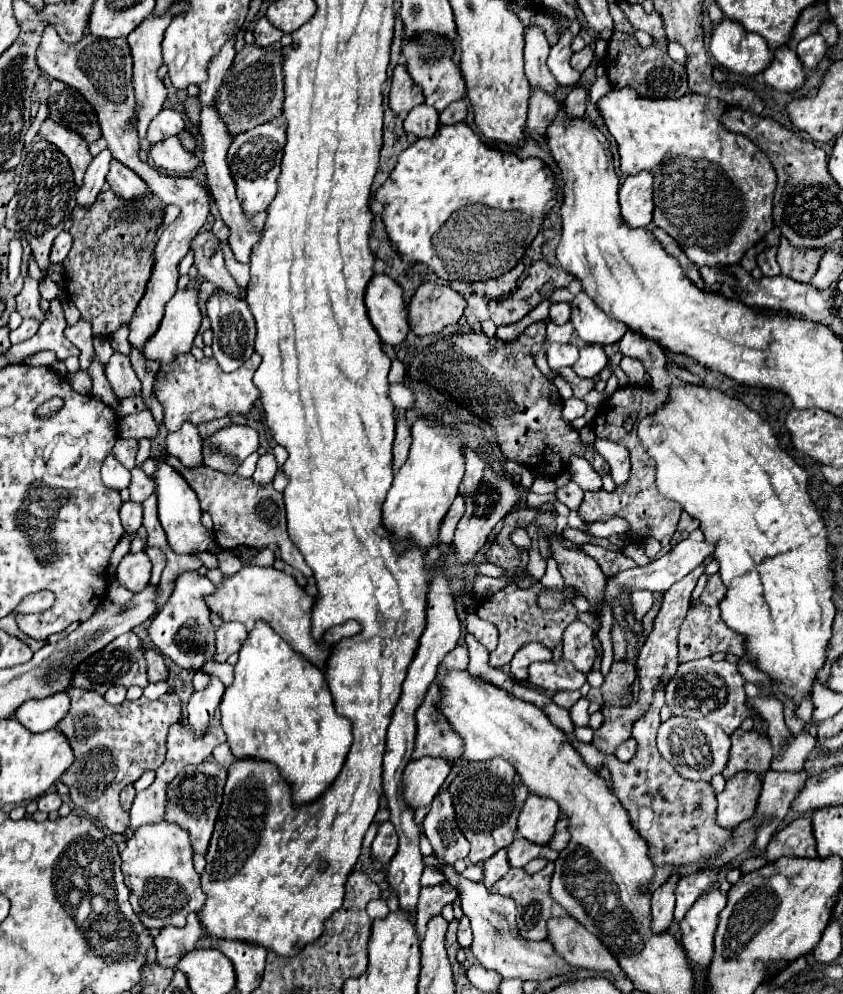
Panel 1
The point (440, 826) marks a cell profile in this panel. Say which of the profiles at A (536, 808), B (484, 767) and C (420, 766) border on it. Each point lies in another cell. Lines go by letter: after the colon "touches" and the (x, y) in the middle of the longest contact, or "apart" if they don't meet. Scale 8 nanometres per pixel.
A: apart
B: touches (457, 824)
C: touches (433, 799)

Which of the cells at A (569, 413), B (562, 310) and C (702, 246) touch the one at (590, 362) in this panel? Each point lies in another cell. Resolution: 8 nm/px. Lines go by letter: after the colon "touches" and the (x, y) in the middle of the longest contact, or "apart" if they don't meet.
A: apart
B: apart
C: apart

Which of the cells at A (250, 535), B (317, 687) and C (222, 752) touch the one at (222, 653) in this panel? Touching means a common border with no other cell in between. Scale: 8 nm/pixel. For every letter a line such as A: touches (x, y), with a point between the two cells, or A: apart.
A: apart
B: touches (243, 642)
C: apart

